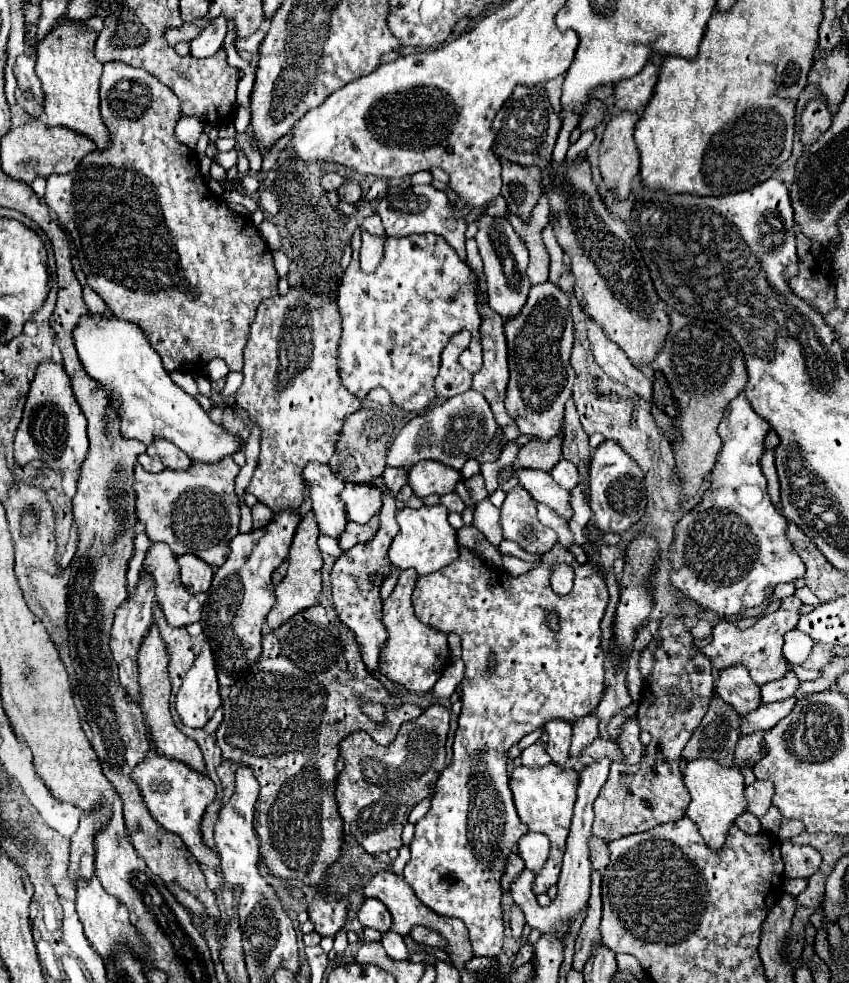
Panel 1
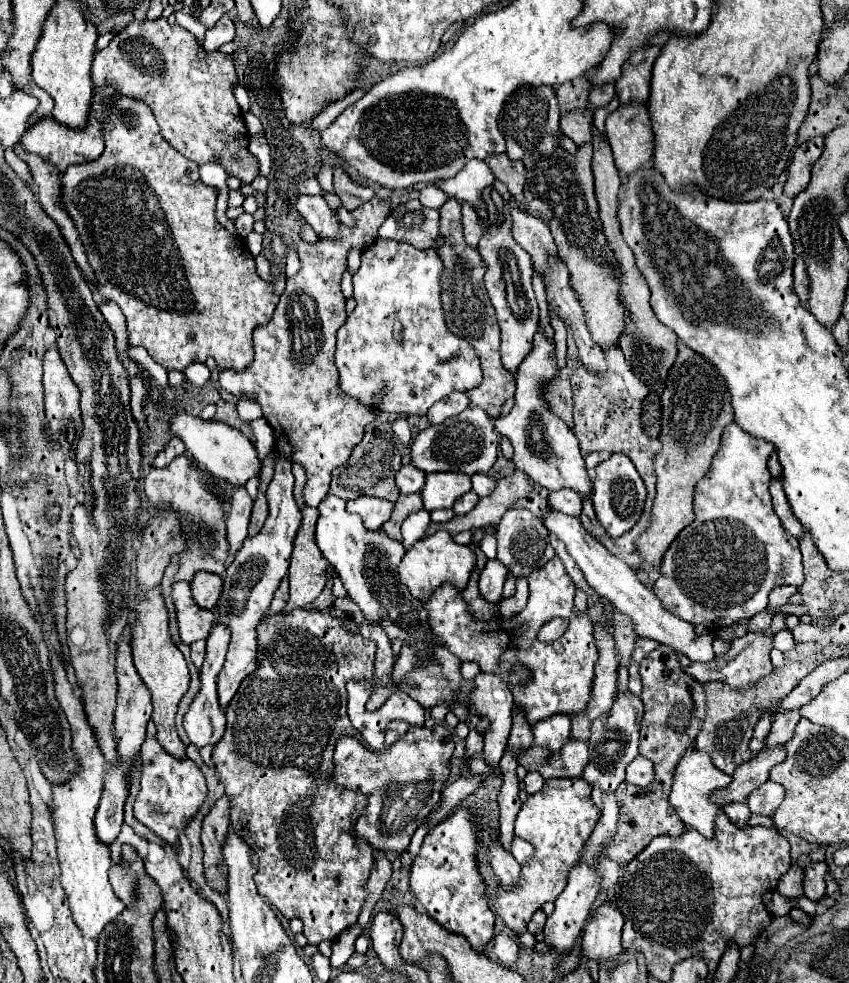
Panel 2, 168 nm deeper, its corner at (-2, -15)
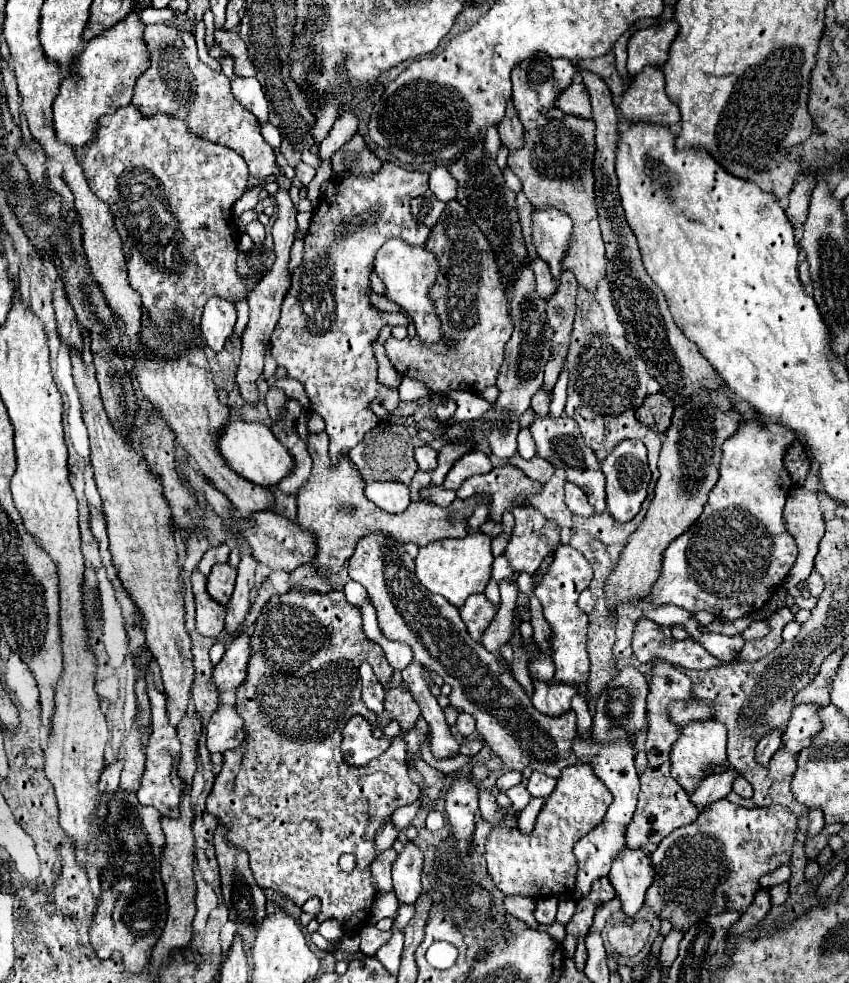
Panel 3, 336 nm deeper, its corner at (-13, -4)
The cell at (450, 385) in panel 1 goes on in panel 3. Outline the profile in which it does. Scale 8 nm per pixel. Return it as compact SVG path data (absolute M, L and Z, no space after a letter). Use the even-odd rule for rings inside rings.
M443 400L443 402L439 402L439 406L435 408L435 414L437 414L437 418L439 418L441 422L447 422L447 420L453 418L455 410L457 410L457 404L455 404L453 400Z

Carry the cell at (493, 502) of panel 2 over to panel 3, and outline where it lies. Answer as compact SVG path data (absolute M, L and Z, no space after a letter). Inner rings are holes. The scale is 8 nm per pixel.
M309 432L307 446L313 458L313 470L309 480L297 492L297 524L311 530L317 538L317 556L313 560L313 566L319 572L339 572L343 564L353 556L357 542L369 534L385 534L397 538L399 542L413 542L417 546L425 546L443 538L467 536L469 526L465 520L473 514L473 508L477 504L475 496L469 500L457 498L447 508L439 508L429 502L411 502L405 512L389 514L367 500L365 480L347 454L341 454L337 464L333 466L333 460L329 456L329 438L325 432ZM347 506L351 508L349 512L345 512Z

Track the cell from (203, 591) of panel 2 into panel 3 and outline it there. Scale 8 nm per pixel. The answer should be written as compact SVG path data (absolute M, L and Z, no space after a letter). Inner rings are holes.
M215 564L215 568L211 570L211 574L207 578L209 596L225 606L231 600L235 576L237 576L237 570L231 568L229 564Z

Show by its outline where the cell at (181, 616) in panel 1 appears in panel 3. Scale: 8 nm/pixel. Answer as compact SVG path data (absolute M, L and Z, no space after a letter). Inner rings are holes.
M199 570L193 572L193 596L197 604L197 632L209 638L217 638L225 628L225 606L219 606L205 590L207 576Z

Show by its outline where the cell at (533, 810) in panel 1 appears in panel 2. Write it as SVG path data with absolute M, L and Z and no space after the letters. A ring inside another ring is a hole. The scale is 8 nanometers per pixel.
M548 779L536 795L528 795L516 817L516 835L534 845L536 855L522 867L520 889L498 889L496 913L508 925L514 935L526 931L532 915L542 909L544 903L556 901L568 883L568 873L576 867L584 853L584 841L598 821L598 809L590 799L590 787L578 779Z

